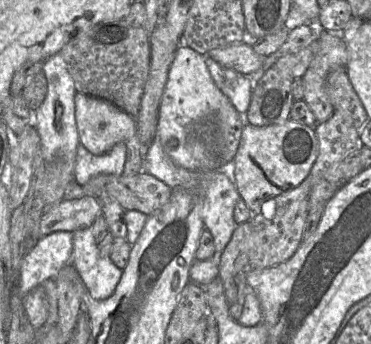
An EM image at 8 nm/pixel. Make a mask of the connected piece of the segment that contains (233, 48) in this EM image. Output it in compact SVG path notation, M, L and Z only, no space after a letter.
M248 43L231 44L210 50L207 54L224 69L240 74L251 74L260 70L267 56L257 54Z

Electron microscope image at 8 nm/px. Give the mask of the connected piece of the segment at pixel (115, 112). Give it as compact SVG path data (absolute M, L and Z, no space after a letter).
M77 92L74 97L74 104L79 142L90 153L102 155L111 150L117 143L126 142L136 135L135 118L118 109L112 103Z

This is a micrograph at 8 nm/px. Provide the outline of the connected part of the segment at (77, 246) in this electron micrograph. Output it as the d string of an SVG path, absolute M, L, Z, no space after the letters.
M91 227L77 230L73 235L71 263L78 272L90 296L98 301L109 298L115 291L122 270L109 257L102 257Z

